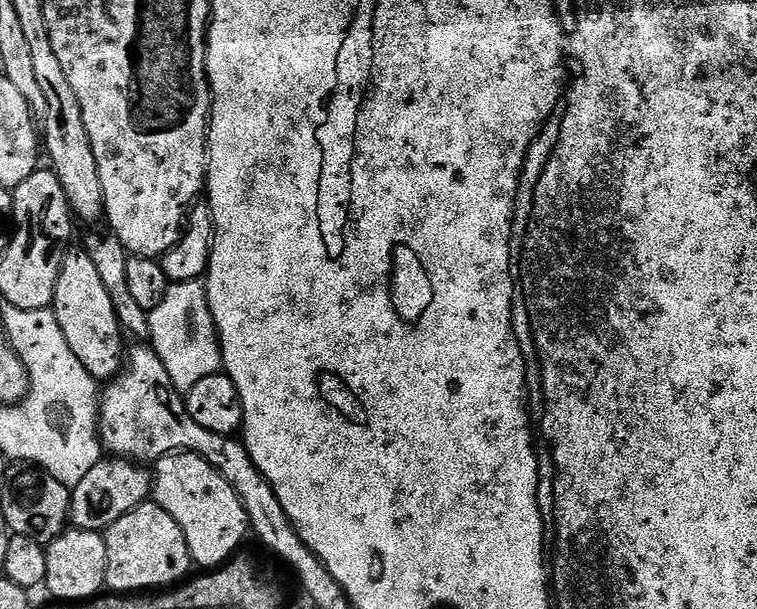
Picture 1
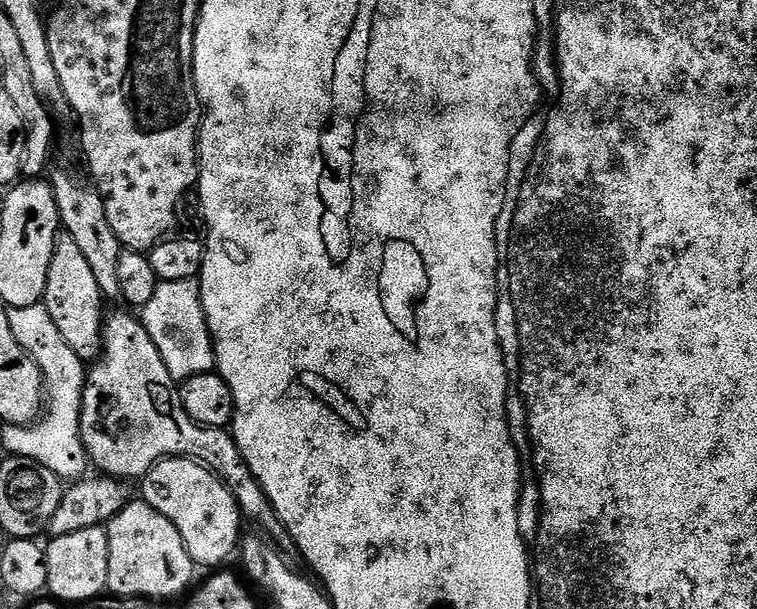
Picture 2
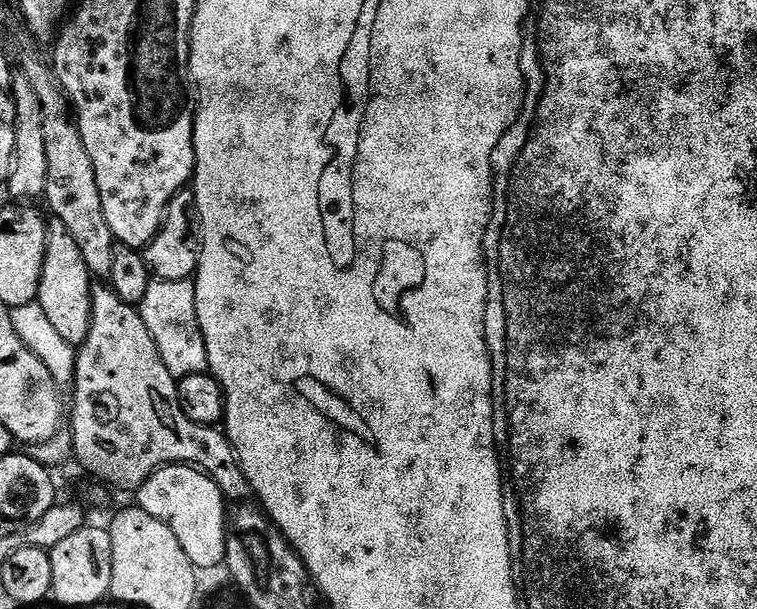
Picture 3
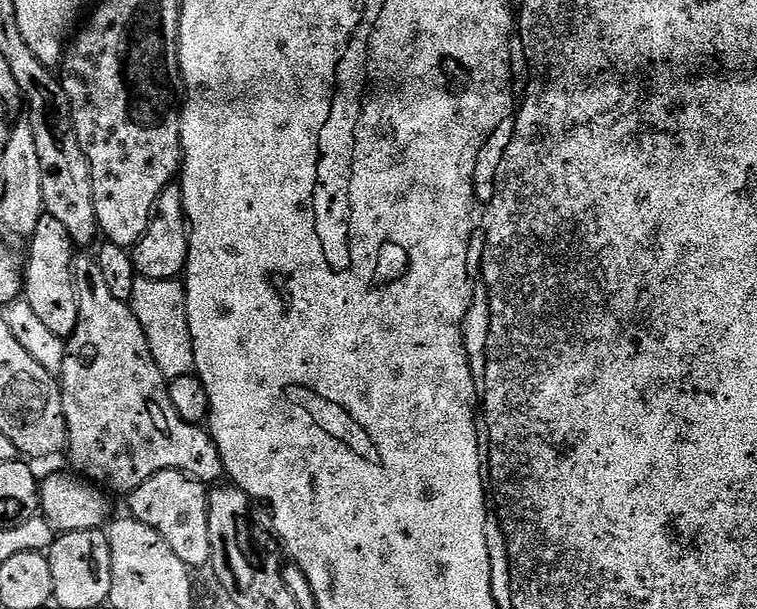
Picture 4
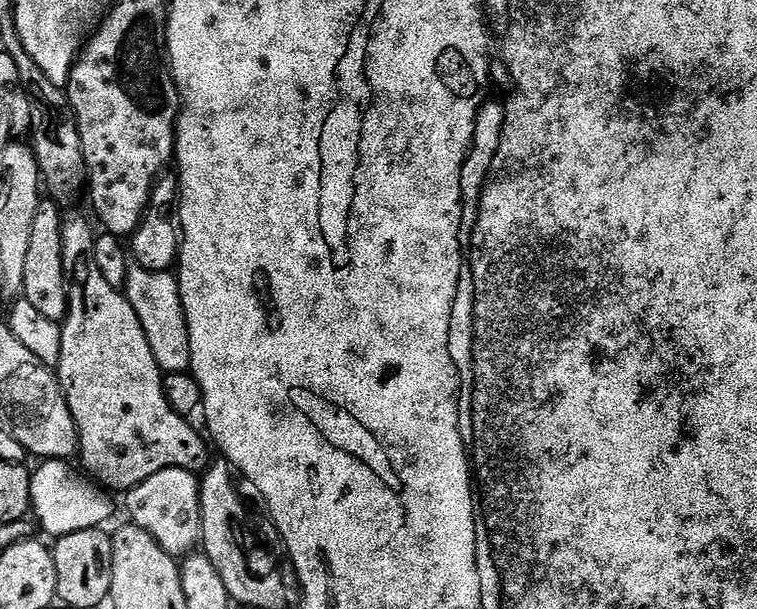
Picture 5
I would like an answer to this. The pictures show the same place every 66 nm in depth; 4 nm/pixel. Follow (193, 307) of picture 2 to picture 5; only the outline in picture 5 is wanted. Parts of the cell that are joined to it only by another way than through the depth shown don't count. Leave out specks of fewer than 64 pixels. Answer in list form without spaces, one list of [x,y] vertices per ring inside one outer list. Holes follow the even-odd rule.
[[[133,263],[128,269],[126,286],[122,291],[130,306],[134,306],[134,314],[138,314],[142,330],[146,330],[146,342],[150,342],[150,350],[161,373],[188,372],[192,367],[190,334],[186,326],[179,279],[171,271],[155,272]]]

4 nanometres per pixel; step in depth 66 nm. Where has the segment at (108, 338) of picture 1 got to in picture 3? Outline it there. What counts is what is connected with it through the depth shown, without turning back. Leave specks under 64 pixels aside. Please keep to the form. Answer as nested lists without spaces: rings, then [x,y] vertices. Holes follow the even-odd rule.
[[[49,219],[46,250],[35,303],[42,306],[46,319],[54,325],[58,336],[66,338],[66,342],[70,342],[73,346],[82,343],[88,333],[92,317],[93,287],[94,277],[88,271],[86,262],[82,262],[82,254],[78,251],[70,230],[66,230],[61,220]]]

